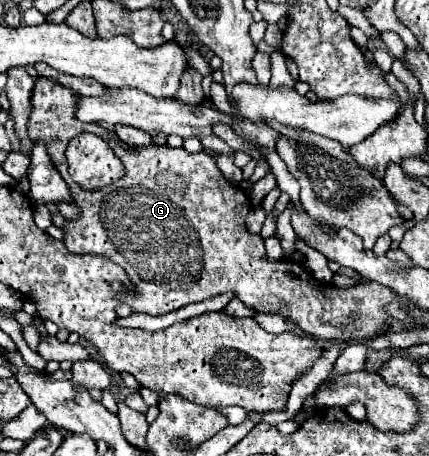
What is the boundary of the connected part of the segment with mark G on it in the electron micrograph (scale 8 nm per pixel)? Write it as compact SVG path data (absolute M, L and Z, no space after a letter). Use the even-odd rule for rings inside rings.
M51 79L35 81L33 97L31 97L31 123L29 135L33 141L43 141L47 151L61 173L63 181L67 183L71 192L73 204L79 207L81 215L77 219L67 219L63 225L63 243L71 253L95 253L101 257L111 259L113 263L121 265L135 287L135 293L119 293L117 299L127 303L135 313L147 315L165 315L177 311L185 305L205 301L209 297L233 291L237 297L257 313L277 313L287 319L293 319L303 331L321 337L321 339L335 339L335 341L363 341L383 333L385 323L395 323L383 307L391 301L397 301L387 287L379 287L379 283L363 283L351 289L339 289L329 283L319 283L301 263L281 261L267 261L263 239L253 235L245 227L245 217L251 209L249 197L245 191L233 183L229 183L215 165L213 157L205 151L201 153L187 153L185 149L171 149L169 145L147 145L147 147L125 147L113 131L105 131L95 123L79 123L75 119L75 93L67 91L67 87L59 87L51 83ZM79 133L95 133L103 137L109 147L119 155L125 165L127 175L119 179L119 183L105 187L103 191L79 191L73 179L67 173L65 149L73 137Z

